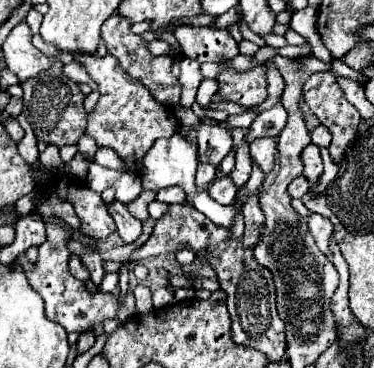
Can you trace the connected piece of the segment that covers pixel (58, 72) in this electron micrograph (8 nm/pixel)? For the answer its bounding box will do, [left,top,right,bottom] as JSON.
[23,34,87,146]

